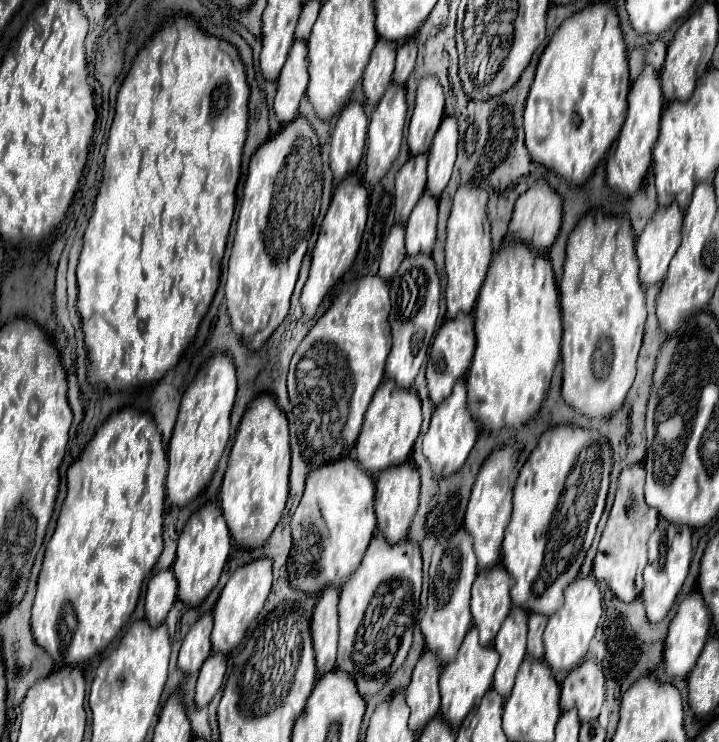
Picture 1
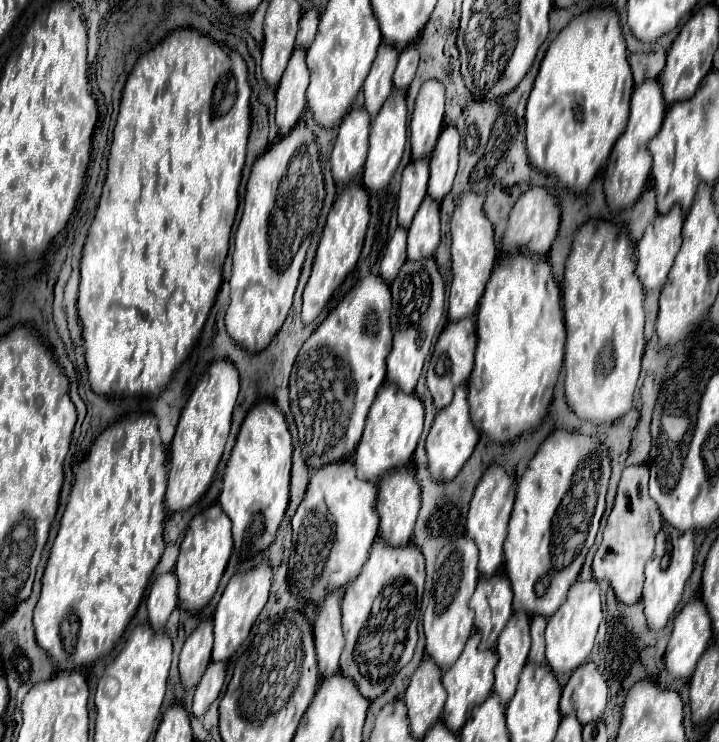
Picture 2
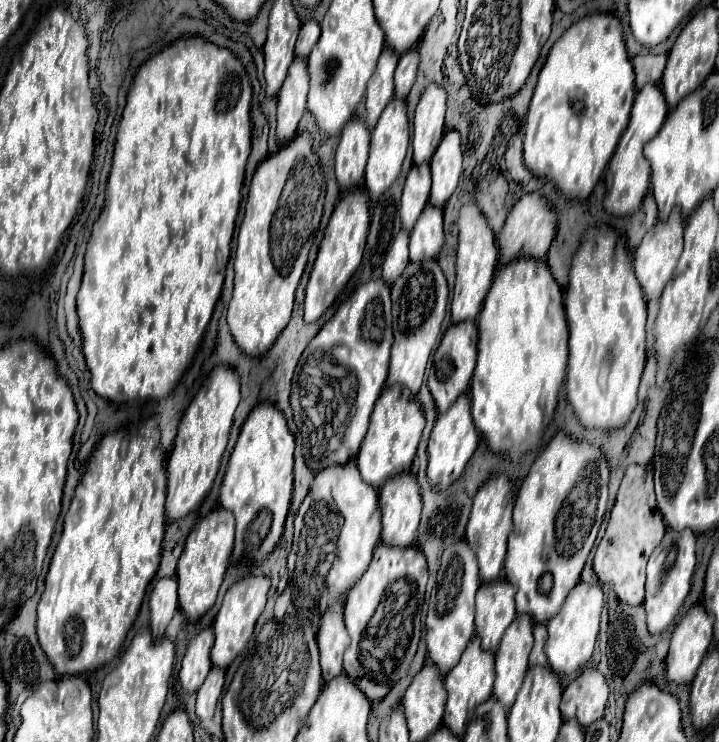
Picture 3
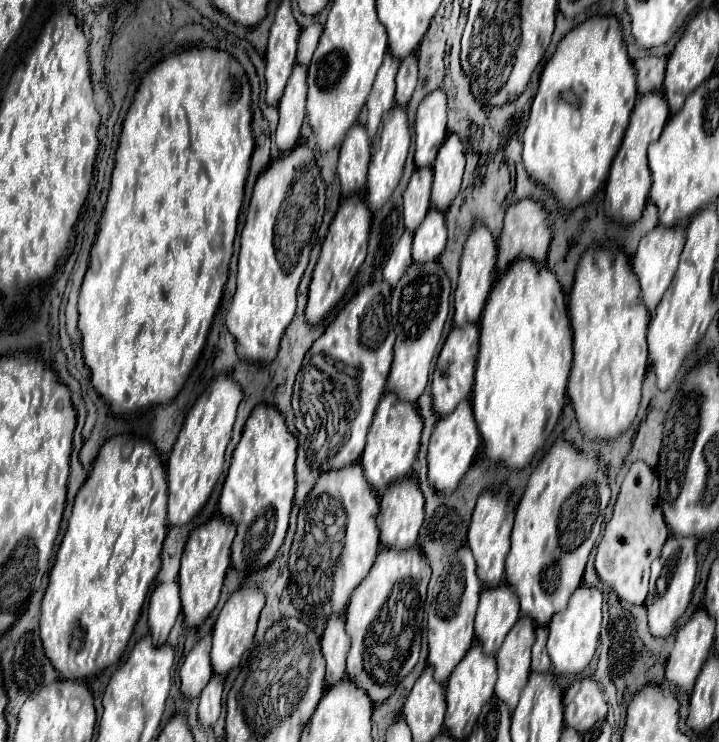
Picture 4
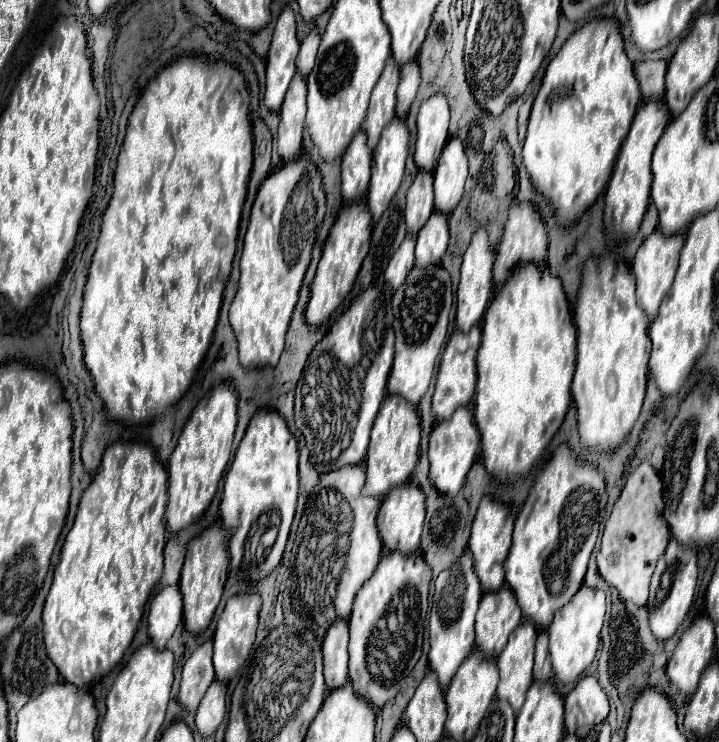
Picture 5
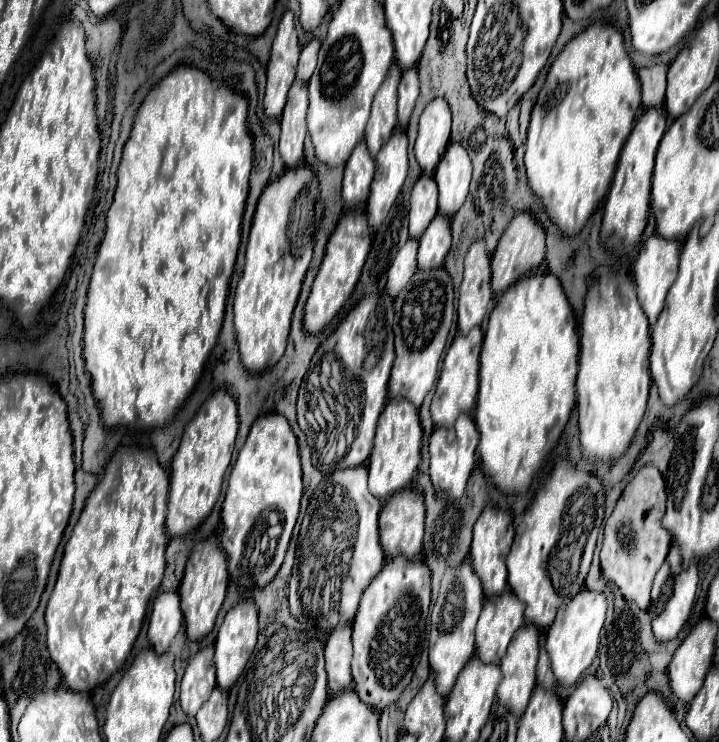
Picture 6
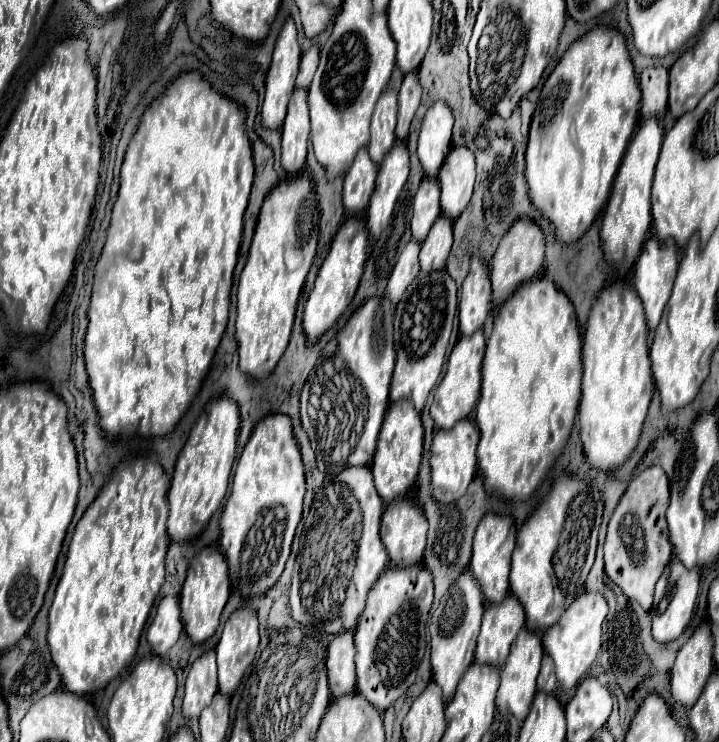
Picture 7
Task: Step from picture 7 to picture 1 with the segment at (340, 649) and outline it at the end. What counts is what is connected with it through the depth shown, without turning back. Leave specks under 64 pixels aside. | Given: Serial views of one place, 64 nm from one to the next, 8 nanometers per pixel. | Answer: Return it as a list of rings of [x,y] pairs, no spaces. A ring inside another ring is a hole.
[[[324,588],[312,614],[312,640],[318,674],[334,670],[338,644],[338,588]]]

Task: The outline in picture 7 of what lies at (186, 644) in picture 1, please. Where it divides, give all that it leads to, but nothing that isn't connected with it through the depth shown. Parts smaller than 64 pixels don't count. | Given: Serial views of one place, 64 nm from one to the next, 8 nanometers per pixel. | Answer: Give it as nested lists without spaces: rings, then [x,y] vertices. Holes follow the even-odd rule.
[[[214,650],[204,652],[192,666],[186,676],[184,704],[182,712],[186,718],[198,718],[202,708],[206,708],[212,696],[218,692],[216,684],[216,654]]]

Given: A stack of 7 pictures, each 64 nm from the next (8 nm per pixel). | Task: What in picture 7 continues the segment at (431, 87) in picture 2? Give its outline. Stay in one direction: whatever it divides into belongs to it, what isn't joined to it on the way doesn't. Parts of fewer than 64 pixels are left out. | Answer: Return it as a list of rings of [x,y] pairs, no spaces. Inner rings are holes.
[[[432,104],[422,120],[418,138],[418,158],[426,176],[436,178],[438,170],[450,152],[454,116],[448,104]]]

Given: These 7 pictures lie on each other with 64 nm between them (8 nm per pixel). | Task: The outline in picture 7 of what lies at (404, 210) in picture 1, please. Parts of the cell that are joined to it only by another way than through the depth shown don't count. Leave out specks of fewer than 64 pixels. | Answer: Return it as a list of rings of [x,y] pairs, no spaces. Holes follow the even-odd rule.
[[[424,178],[412,200],[412,236],[422,242],[432,228],[434,220],[440,216],[440,186],[432,178]]]

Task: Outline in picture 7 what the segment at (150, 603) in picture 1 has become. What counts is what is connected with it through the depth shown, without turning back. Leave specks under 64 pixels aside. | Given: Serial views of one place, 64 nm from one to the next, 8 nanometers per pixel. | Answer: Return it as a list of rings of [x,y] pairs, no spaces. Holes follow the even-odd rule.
[[[164,596],[158,602],[156,616],[146,632],[146,640],[150,642],[154,654],[166,656],[168,650],[176,644],[180,632],[182,632],[182,620],[180,620],[180,606],[176,596]]]

